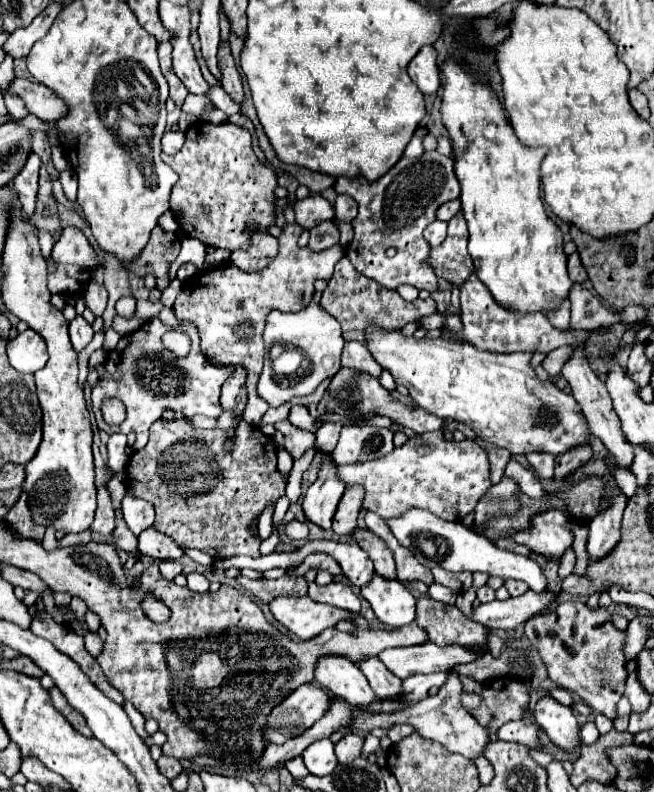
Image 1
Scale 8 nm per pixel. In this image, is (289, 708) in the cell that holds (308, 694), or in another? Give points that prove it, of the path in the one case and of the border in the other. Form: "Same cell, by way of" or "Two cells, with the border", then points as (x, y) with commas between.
Same cell, by way of (288, 706)

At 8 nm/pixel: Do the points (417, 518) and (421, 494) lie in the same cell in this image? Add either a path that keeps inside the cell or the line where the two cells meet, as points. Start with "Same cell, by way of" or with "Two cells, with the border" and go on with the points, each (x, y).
Two cells, with the border (386, 521), (389, 521), (389, 518), (401, 517), (401, 514), (406, 514), (412, 509), (425, 509), (427, 512), (435, 513), (440, 519), (457, 521)

